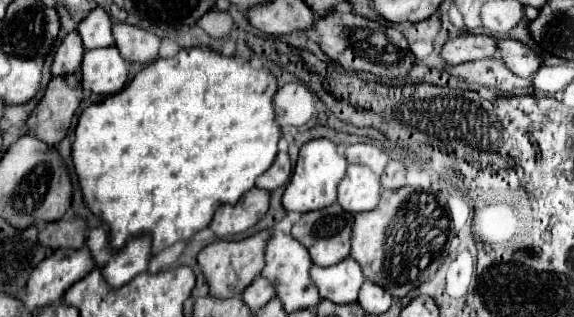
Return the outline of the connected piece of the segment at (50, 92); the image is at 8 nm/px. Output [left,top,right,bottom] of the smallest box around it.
[26,73,82,147]

